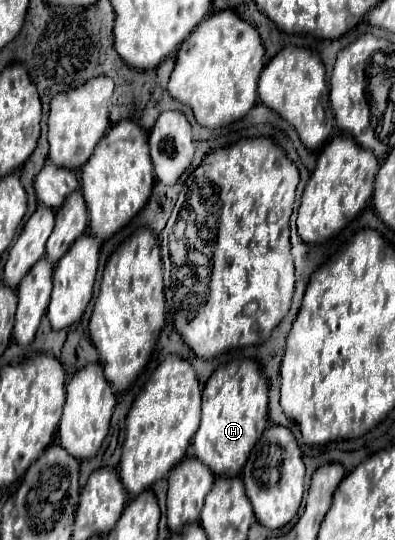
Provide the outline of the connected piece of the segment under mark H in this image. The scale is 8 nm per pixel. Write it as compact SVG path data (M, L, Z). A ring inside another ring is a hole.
M253 359L221 365L207 379L203 389L201 425L193 437L193 453L215 475L235 475L245 465L251 447L267 427L267 391L269 381Z

